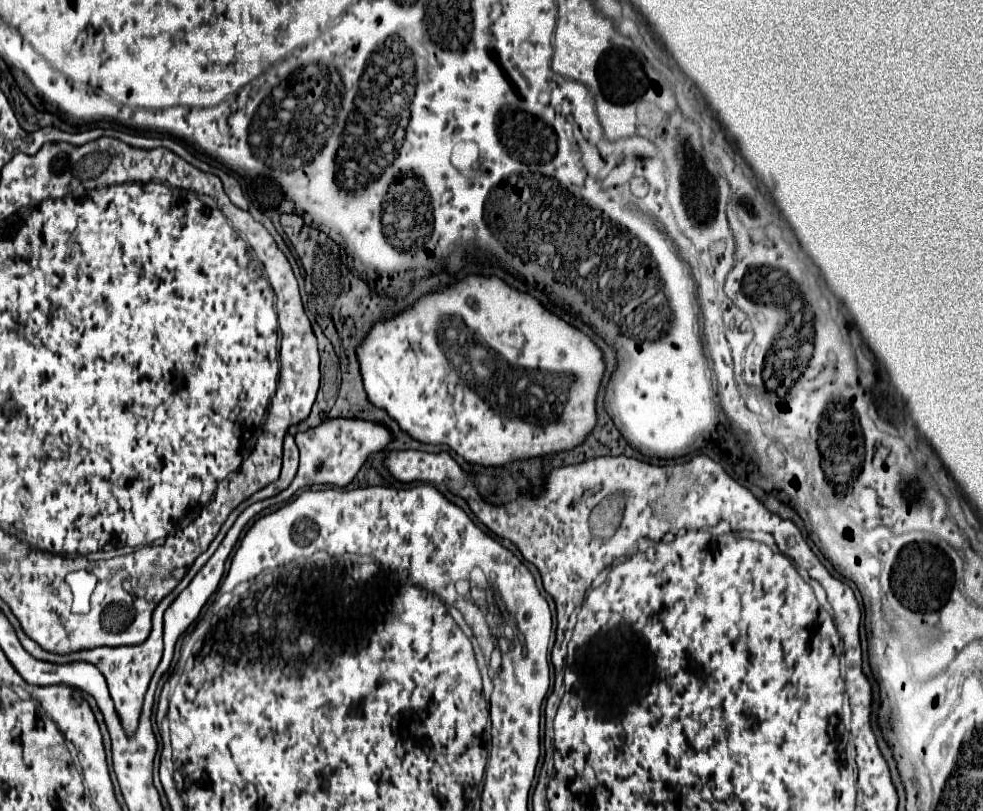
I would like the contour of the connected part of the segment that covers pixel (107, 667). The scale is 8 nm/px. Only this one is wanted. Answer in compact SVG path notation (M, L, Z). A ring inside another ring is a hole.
M171 595L165 597L155 613L153 613L153 629L151 629L151 635L147 637L145 643L141 645L133 645L133 647L97 647L97 649L91 649L91 651L81 651L81 653L69 653L69 655L55 655L55 653L49 653L49 651L43 651L33 639L29 639L25 635L25 631L21 629L21 623L17 621L17 617L13 615L13 621L11 625L15 627L17 631L17 637L23 645L23 649L27 653L31 653L33 657L37 659L43 659L43 661L51 661L51 663L73 663L73 661L87 661L87 663L93 663L101 673L103 677L107 679L107 685L109 685L109 693L111 693L111 699L115 703L115 711L121 719L121 725L125 729L125 735L131 737L135 735L137 731L137 725L139 725L139 717L141 717L141 707L143 707L143 697L147 693L147 687L149 687L149 681L161 661L161 655L163 655L163 613L165 609L171 605Z

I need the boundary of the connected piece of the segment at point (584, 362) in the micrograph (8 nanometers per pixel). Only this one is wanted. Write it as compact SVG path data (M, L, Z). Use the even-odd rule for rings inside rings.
M469 275L455 287L421 297L419 303L415 303L411 309L403 311L401 315L389 321L377 321L369 331L369 335L363 339L363 343L357 347L357 357L361 363L363 385L373 405L387 409L389 415L401 425L401 429L405 429L413 439L433 445L445 443L469 463L479 463L485 467L505 465L511 463L513 459L539 457L545 453L565 451L583 443L587 433L591 433L591 429L595 427L595 395L605 369L599 347L585 333L567 325L559 317L553 317L553 313L549 313L535 297L511 289L507 283L503 283L497 277L479 277L479 275Z

